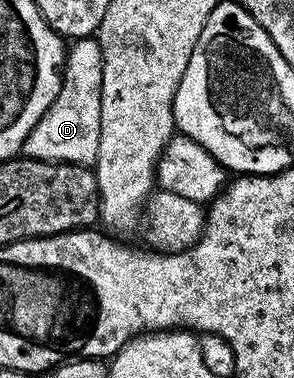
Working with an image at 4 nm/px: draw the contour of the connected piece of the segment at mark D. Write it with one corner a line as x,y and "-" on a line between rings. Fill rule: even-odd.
94,38
71,41
64,58
60,89
46,114
30,130
22,152
29,160
55,160
65,164
91,165
100,145
100,95
102,50

